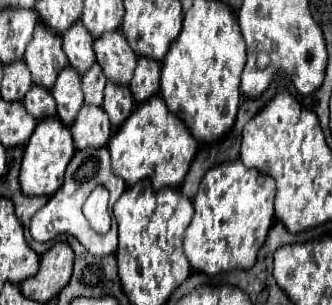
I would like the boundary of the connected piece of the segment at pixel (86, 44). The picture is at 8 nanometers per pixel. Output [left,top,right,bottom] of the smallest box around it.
[62,20,94,74]

